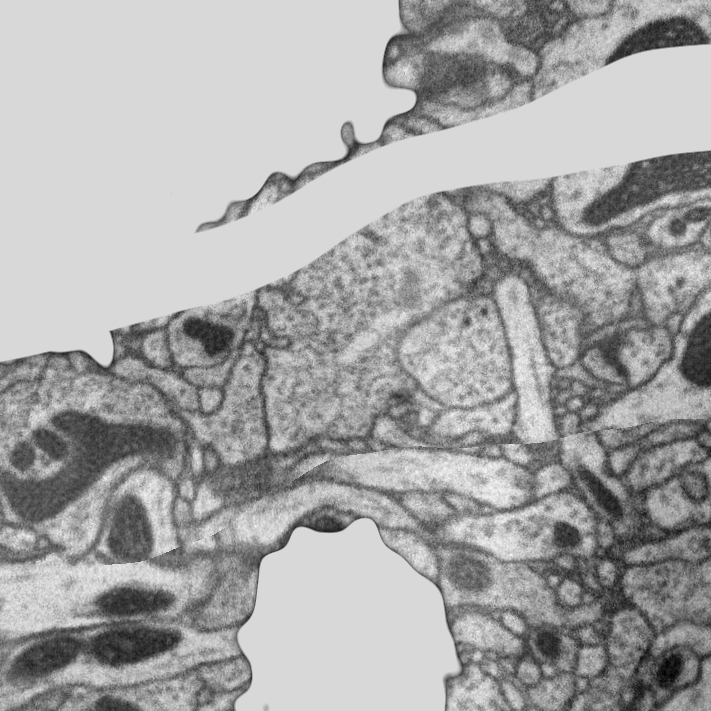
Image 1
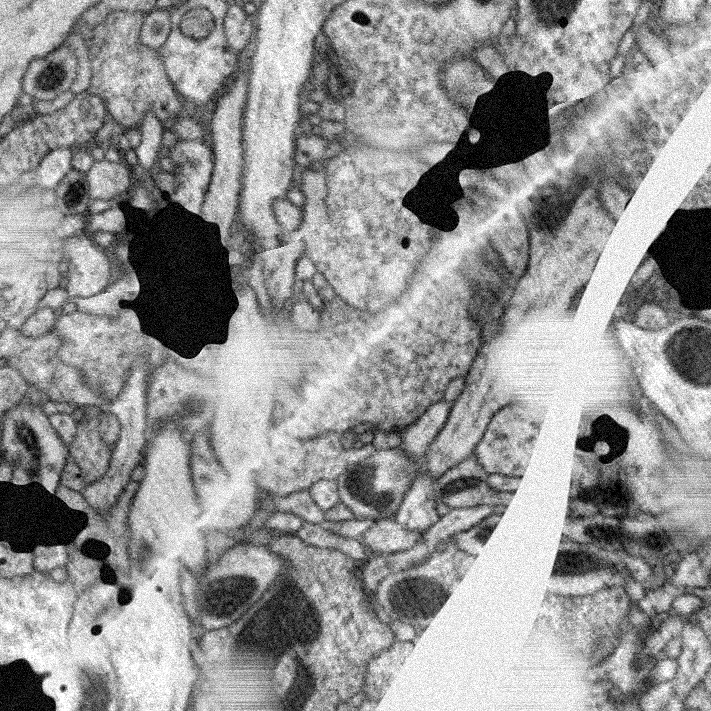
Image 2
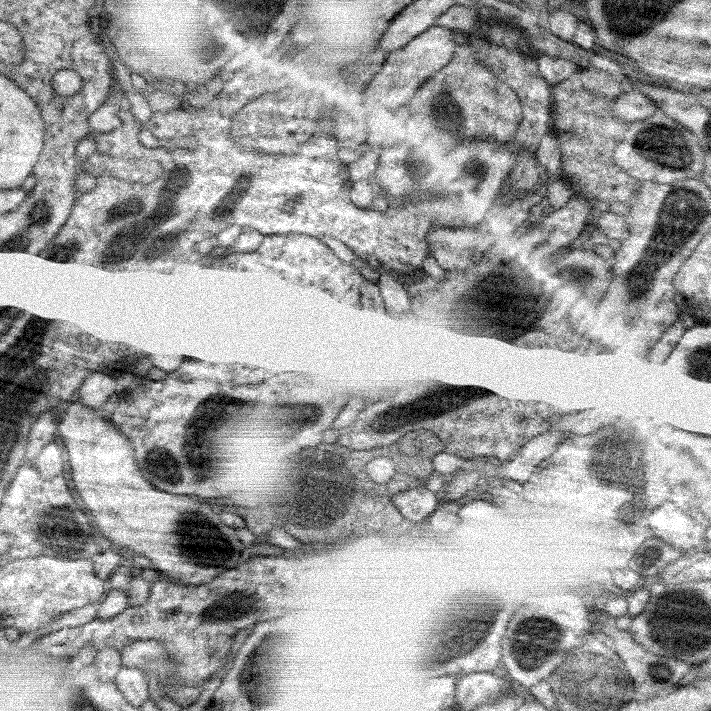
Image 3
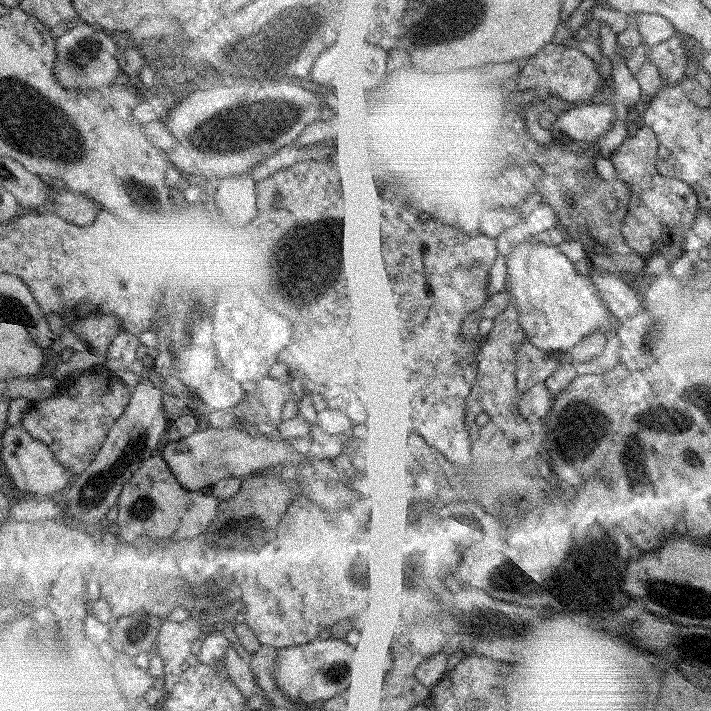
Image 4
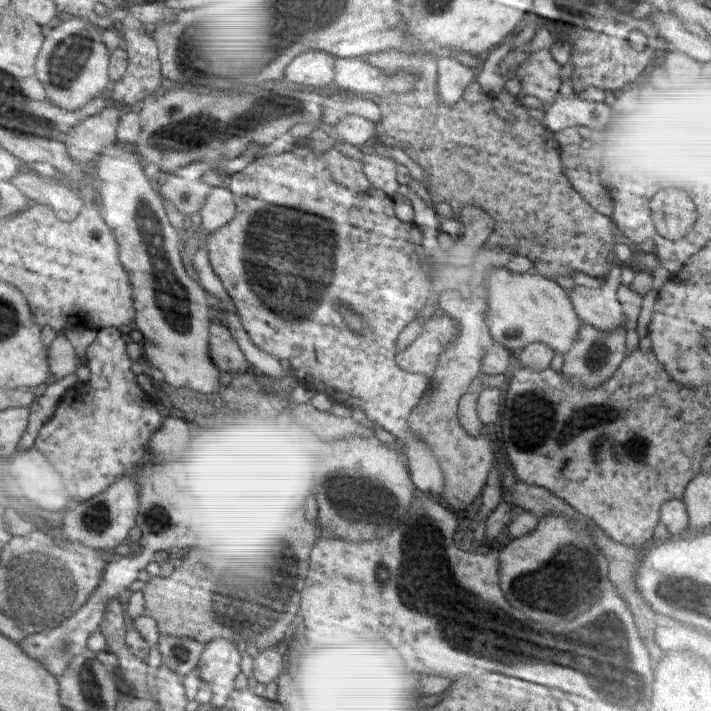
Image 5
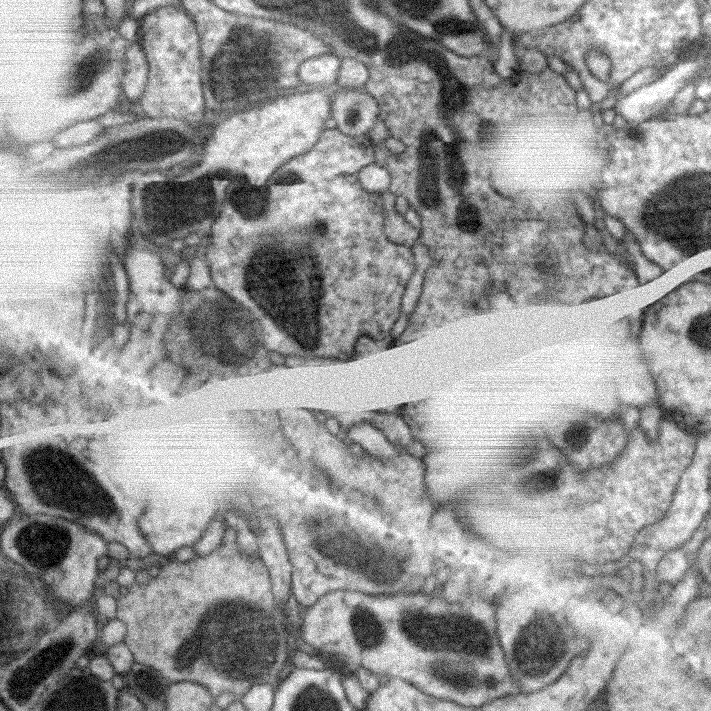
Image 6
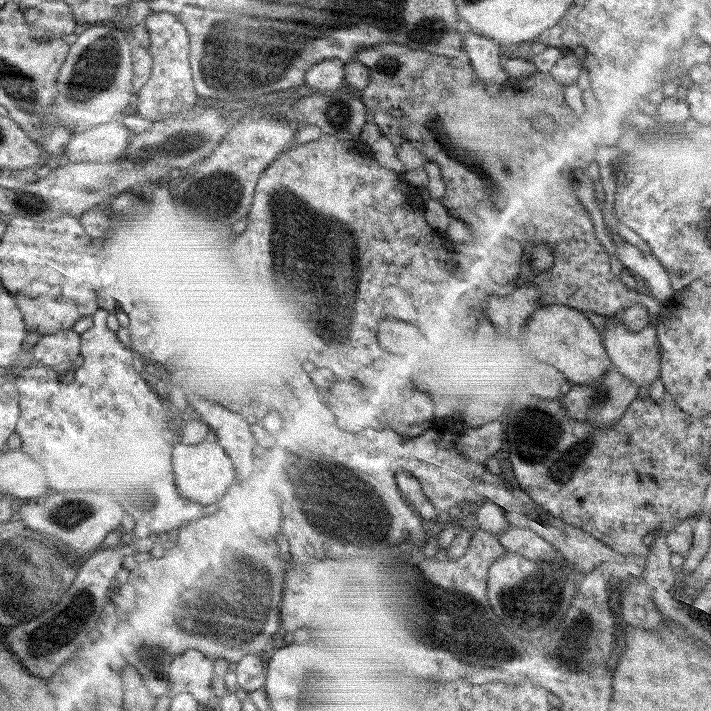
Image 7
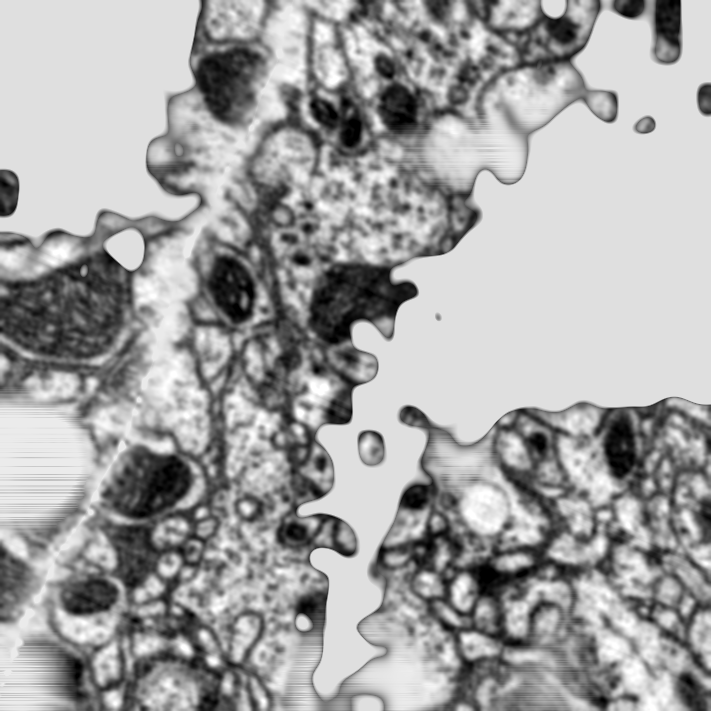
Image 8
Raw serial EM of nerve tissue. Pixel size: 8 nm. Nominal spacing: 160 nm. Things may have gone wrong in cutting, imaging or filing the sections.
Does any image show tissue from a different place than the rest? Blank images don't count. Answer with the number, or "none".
8

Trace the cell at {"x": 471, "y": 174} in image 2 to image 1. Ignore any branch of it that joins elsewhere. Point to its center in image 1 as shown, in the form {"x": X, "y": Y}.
{"x": 608, "y": 497}

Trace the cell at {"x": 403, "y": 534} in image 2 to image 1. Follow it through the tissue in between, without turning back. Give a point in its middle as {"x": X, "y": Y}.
{"x": 155, "y": 349}

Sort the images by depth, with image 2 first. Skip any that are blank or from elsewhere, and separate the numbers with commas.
2, 1, 4, 5, 7, 6, 3

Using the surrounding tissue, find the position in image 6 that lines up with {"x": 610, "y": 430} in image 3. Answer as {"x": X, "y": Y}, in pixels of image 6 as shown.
{"x": 278, "y": 649}

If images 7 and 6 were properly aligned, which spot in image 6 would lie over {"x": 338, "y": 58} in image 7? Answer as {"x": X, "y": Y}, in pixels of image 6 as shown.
{"x": 340, "y": 56}

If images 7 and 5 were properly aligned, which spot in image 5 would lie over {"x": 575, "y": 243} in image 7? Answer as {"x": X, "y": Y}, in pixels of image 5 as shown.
{"x": 564, "y": 226}

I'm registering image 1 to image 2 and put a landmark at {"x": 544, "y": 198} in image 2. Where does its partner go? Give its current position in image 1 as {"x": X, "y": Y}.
{"x": 460, "y": 84}

